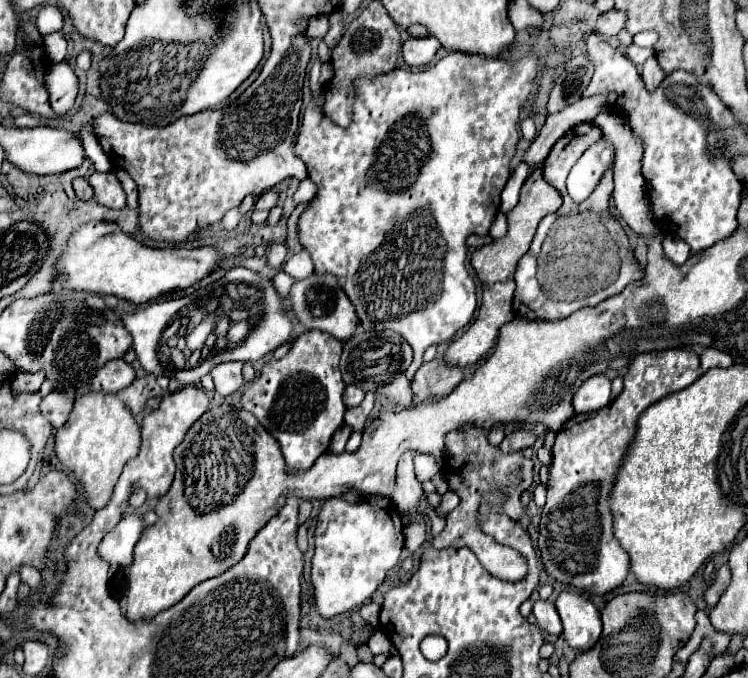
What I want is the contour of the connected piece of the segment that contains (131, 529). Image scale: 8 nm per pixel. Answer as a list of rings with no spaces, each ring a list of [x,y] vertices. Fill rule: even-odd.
[[[138,513],[124,515],[120,523],[106,533],[106,537],[100,543],[100,557],[110,561],[110,565],[126,567],[132,563],[132,549],[138,543],[140,535],[144,531],[144,519]]]

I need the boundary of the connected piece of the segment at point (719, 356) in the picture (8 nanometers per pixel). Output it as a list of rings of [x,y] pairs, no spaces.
[[[706,349],[700,357],[700,367],[702,371],[708,371],[712,367],[730,367],[732,365],[732,357],[728,353],[722,353],[718,349]]]

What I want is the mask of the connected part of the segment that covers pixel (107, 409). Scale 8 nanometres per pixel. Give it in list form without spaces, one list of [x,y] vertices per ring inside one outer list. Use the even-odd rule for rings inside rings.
[[[90,391],[76,399],[66,425],[56,431],[56,457],[68,467],[88,493],[90,507],[102,509],[108,505],[114,485],[128,459],[140,447],[140,425],[132,411],[122,403],[118,393]]]

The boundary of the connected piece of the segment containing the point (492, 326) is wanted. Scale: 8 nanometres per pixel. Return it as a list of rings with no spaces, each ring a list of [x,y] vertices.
[[[540,167],[534,169],[530,173],[530,177],[526,179],[526,183],[522,185],[520,191],[520,201],[518,205],[508,213],[508,233],[502,239],[492,241],[490,245],[480,247],[474,255],[472,255],[472,267],[478,275],[478,279],[484,285],[484,295],[482,295],[482,305],[478,311],[476,321],[450,345],[450,349],[446,351],[446,361],[452,365],[460,365],[466,367],[470,363],[476,363],[478,359],[482,359],[494,345],[498,329],[512,321],[514,311],[512,311],[512,295],[514,295],[514,271],[518,265],[518,259],[528,251],[532,237],[536,233],[536,227],[540,223],[542,217],[546,217],[548,213],[558,211],[562,205],[562,197],[560,193],[542,177]]]

